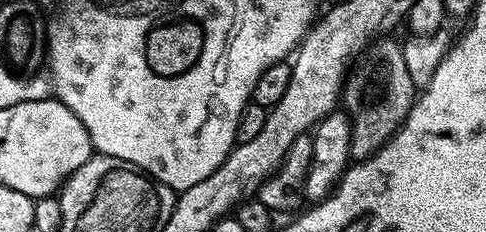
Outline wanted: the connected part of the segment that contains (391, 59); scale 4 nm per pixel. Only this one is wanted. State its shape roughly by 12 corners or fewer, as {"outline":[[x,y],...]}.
{"outline":[[369,43],[342,89],[350,157],[370,158],[416,103],[404,48]]}

